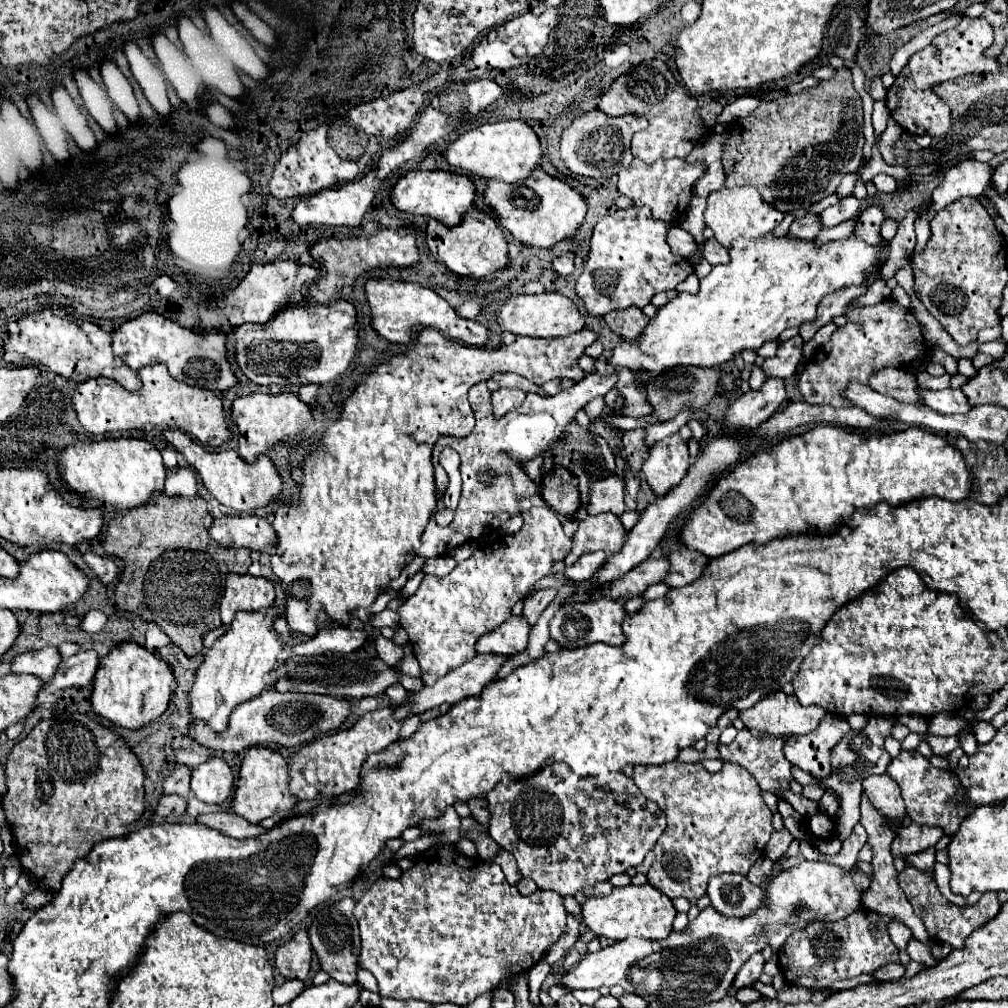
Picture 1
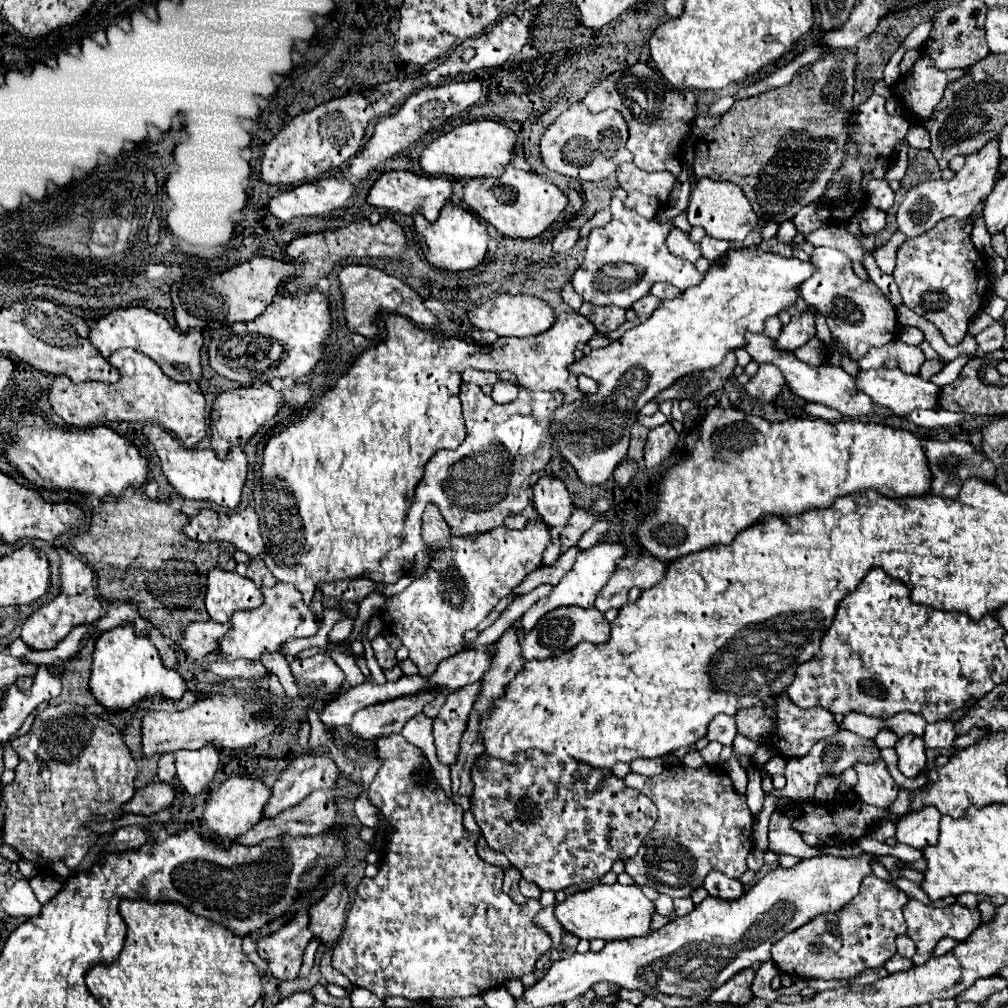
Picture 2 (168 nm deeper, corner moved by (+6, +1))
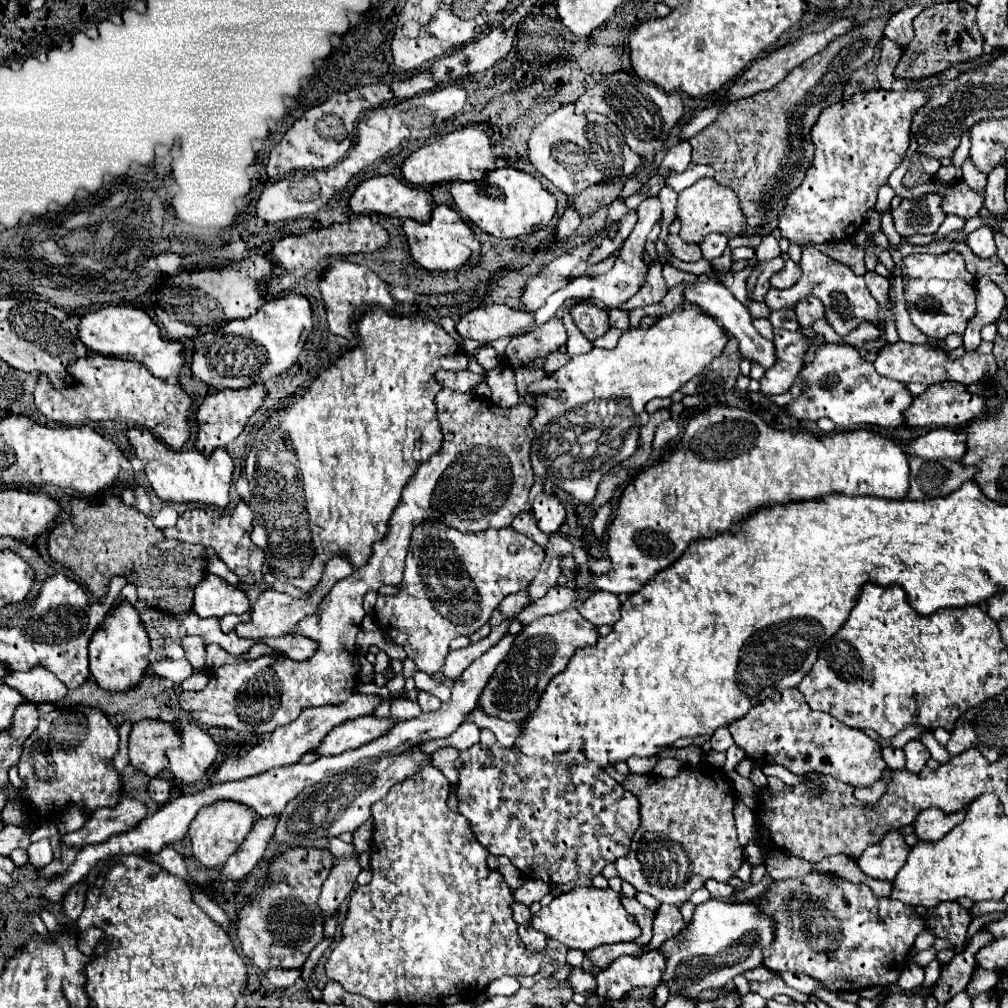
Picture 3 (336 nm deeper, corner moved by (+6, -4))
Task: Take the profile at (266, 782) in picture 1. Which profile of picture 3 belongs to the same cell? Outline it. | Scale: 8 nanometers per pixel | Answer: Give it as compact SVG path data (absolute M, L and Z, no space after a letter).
M218 801L216 805L208 805L200 809L200 813L192 819L188 829L188 837L192 843L192 857L208 869L222 867L224 861L228 861L228 857L236 853L244 837L250 833L252 815L254 813L248 813L248 809L240 805L232 805L232 801Z

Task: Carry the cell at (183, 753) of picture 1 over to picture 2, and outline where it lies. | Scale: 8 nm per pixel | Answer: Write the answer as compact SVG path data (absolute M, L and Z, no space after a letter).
M162 754L158 760L158 780L162 782L174 782L176 778L176 760L174 754Z

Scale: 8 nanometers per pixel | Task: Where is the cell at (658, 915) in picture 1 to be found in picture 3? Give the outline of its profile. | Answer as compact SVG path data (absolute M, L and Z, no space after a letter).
M574 887L558 897L554 897L548 905L540 909L538 915L530 919L532 927L544 933L548 939L556 939L564 943L568 949L588 951L606 943L634 941L640 935L640 927L634 917L626 913L620 905L620 895L612 889L596 889L596 887Z

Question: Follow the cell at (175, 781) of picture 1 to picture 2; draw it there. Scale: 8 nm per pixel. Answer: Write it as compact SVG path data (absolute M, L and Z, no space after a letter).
M154 780L148 786L136 790L134 798L124 806L124 812L152 816L164 808L168 808L176 798L176 788L170 782Z

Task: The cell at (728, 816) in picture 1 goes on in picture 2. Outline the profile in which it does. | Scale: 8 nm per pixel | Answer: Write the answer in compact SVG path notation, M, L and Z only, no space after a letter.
M688 766L666 768L658 776L640 776L630 772L624 784L646 794L658 806L658 820L652 832L644 838L636 856L624 860L626 872L640 886L656 888L670 898L690 896L702 886L712 870L724 872L730 878L740 878L748 866L746 858L752 844L754 814L746 804L746 794L740 794L732 778L714 766L700 770Z

